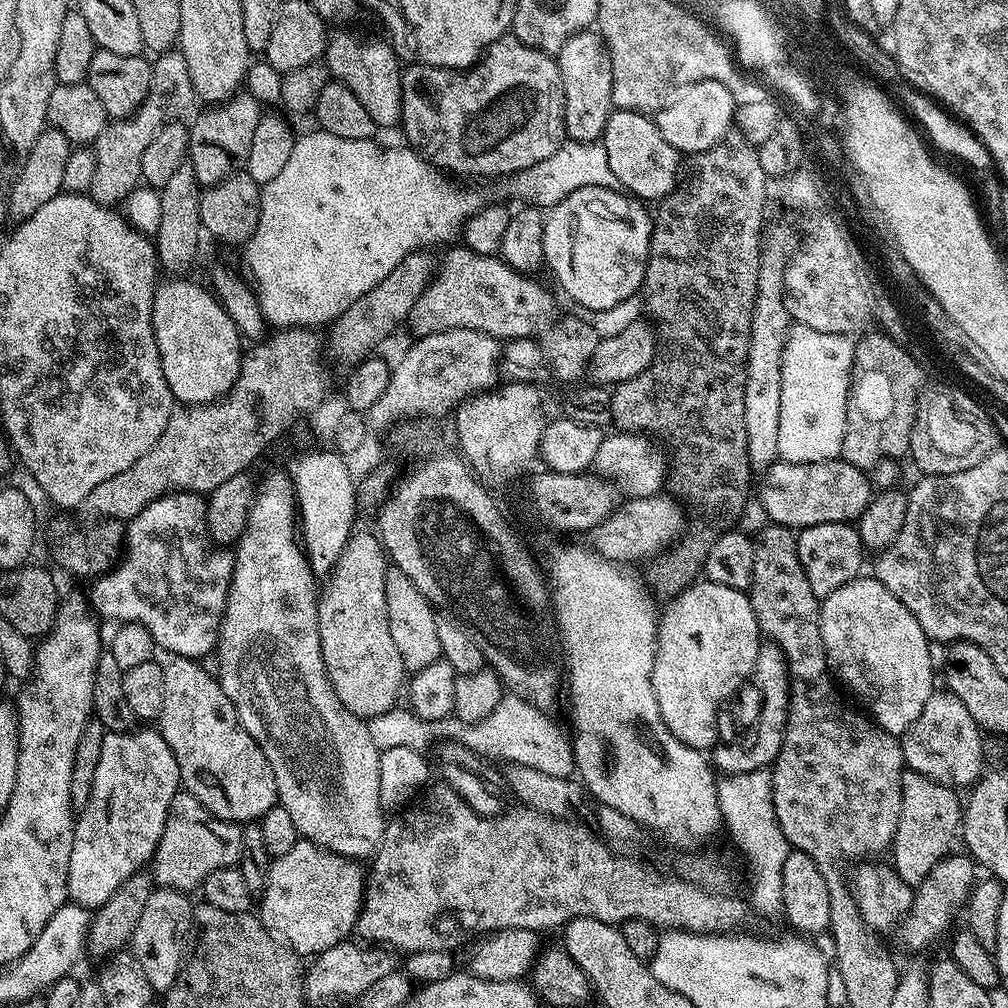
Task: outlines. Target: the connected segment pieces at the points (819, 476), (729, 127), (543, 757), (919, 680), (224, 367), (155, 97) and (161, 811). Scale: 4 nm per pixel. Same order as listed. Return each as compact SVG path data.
M839 458L827 460L821 464L792 464L789 460L777 459L763 473L764 485L760 488L760 504L769 517L771 523L783 524L785 528L799 530L818 526L822 522L838 522L847 524L859 521L860 515L866 510L866 506L874 499L872 481L860 468L847 464Z
M694 82L665 102L659 112L655 113L654 119L662 138L666 138L670 146L674 146L682 154L691 154L710 150L710 146L733 131L737 105L737 97L726 86L722 86L722 82Z
M505 694L498 702L498 706L494 706L494 714L490 714L490 718L484 718L482 722L474 724L474 730L470 734L476 744L474 752L489 761L492 759L500 760L499 762L504 764L521 764L530 770L540 770L542 774L571 777L576 772L576 759L572 753L569 737L565 733L563 736L559 726L548 716L551 715L545 709L534 706L517 696Z
M874 578L864 579L851 580L846 586L838 586L834 594L823 597L820 606L822 642L835 679L865 704L867 715L879 728L902 734L916 721L918 714L922 714L922 706L926 706L934 691L930 641L922 626L918 626L918 618L914 618L914 614L910 614L910 610L906 610L906 606L882 586L882 582Z
M168 278L165 284L164 281L157 283L152 299L152 325L158 342L162 374L166 374L166 386L170 386L172 399L177 405L215 404L236 385L242 359L242 337L215 295L203 283L195 284L184 279L188 278Z
M178 50L157 55L151 61L152 77L150 90L138 106L133 116L113 119L98 134L94 141L96 161L94 162L94 182L90 193L92 200L105 206L120 206L128 195L141 183L142 150L150 146L154 134L163 124L171 124L184 118L192 108L192 100L197 99L194 86L190 82L190 70L186 58Z
M140 726L130 732L105 731L90 802L86 802L74 820L74 846L70 850L68 871L71 903L89 910L101 908L122 882L151 861L166 826L170 802L181 788L178 762L155 727Z

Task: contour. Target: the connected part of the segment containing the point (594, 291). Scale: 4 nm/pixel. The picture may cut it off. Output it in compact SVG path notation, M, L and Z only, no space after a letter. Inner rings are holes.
M582 186L545 215L544 264L556 275L561 290L589 313L610 310L641 291L654 223L644 208L616 188Z

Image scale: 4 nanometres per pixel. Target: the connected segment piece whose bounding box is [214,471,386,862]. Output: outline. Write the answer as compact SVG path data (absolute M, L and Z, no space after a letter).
M287 471L268 472L254 488L252 508L248 512L248 525L239 540L234 545L236 565L232 571L232 581L228 591L228 601L224 617L220 623L220 637L216 639L216 651L214 657L220 663L220 675L218 677L226 698L235 706L240 724L254 738L254 742L266 754L266 762L270 762L270 770L274 770L276 779L276 798L279 807L287 810L294 821L297 833L303 839L313 840L320 848L326 848L329 852L336 852L348 860L357 862L367 861L375 856L376 847L384 833L386 823L386 810L380 805L378 794L378 766L380 765L380 749L374 746L370 739L370 730L367 723L361 717L355 716L334 694L334 686L328 677L328 671L322 658L322 642L320 641L320 623L318 622L318 584L312 575L312 568L308 564L308 557L304 554L302 541L298 535L298 509L296 506L296 494L292 491L292 477Z

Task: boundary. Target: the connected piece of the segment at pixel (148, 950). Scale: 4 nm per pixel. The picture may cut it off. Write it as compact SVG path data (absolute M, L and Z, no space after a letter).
M153 887L142 915L138 917L138 926L134 926L130 951L138 966L142 966L142 974L146 974L146 982L150 982L153 993L167 994L170 986L176 984L180 967L184 965L186 949L190 944L190 933L194 928L192 923L194 904L188 899L190 896L187 892Z

